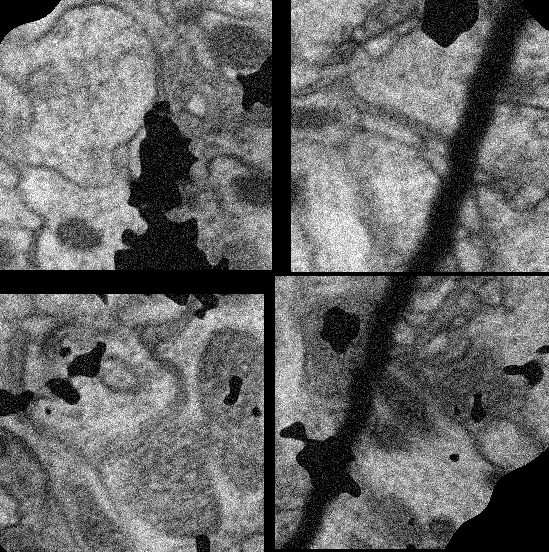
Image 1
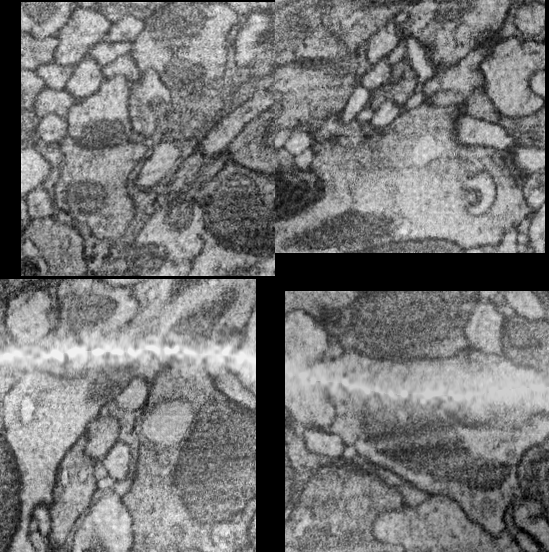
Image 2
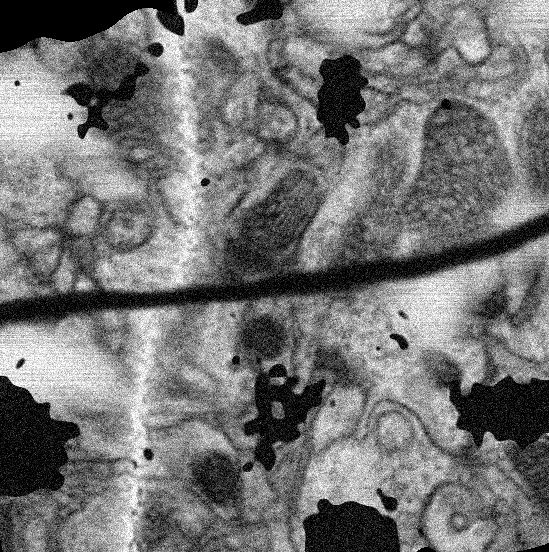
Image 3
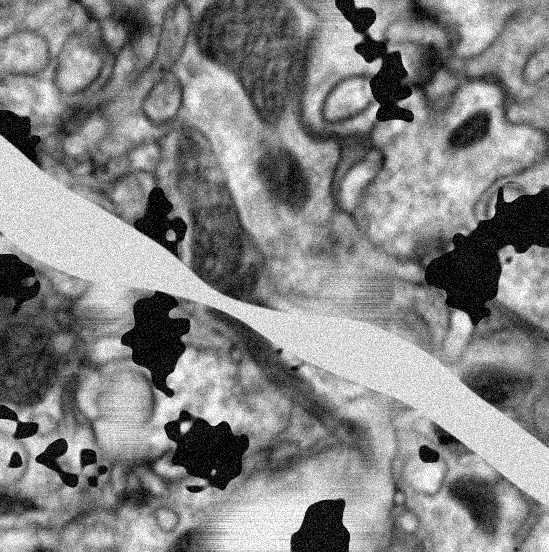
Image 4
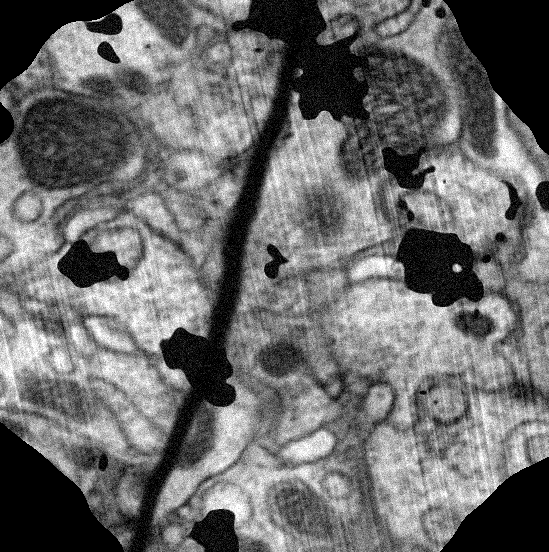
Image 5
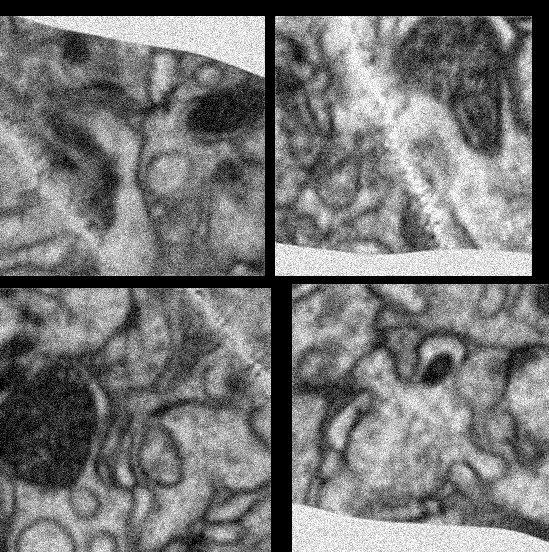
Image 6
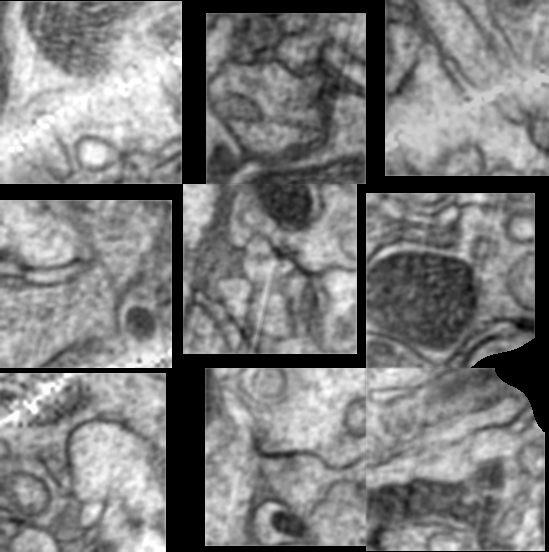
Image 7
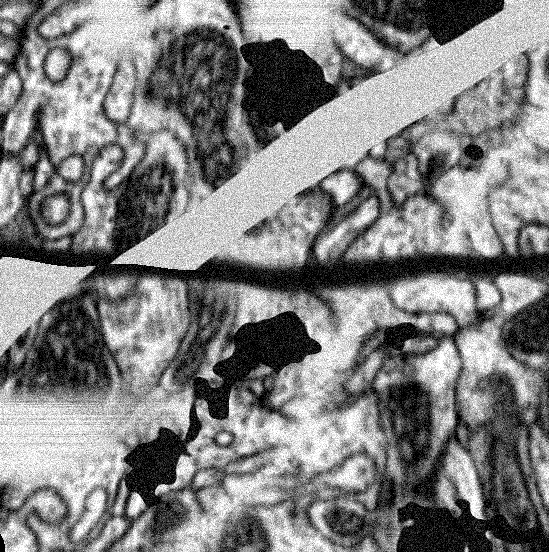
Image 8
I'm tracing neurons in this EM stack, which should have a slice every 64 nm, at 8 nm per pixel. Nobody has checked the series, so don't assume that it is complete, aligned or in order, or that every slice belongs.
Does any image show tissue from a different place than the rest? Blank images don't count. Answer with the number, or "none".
2

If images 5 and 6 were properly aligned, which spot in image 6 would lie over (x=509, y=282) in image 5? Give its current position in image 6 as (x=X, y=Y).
(x=417, y=327)

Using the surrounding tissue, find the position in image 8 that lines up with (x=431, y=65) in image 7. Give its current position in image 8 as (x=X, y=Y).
(x=281, y=433)

